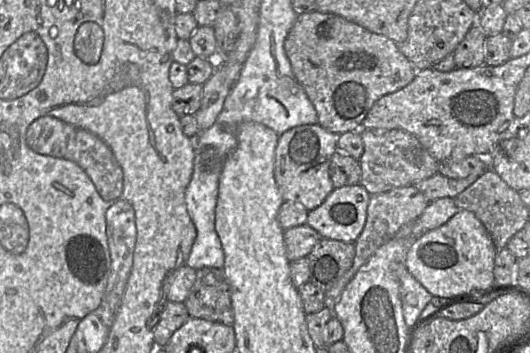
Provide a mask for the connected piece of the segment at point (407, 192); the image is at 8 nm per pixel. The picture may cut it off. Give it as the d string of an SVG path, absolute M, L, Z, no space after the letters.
M413 185L370 196L364 228L354 242L356 253L353 264L338 282L330 290L325 292L325 307L328 308L333 315L334 308L338 303L343 290L358 270L369 261L379 247L394 238L395 234L402 226L414 222L414 220L416 220L425 210L428 203L429 201L425 196Z

